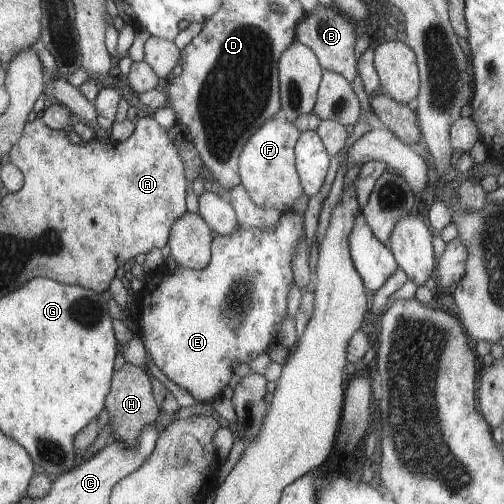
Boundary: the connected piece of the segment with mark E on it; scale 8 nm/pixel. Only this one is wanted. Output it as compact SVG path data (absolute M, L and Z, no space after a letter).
M286 212L282 214L276 229L270 231L258 231L257 229L242 229L240 224L237 230L230 235L217 235L215 241L212 242L212 261L211 265L206 266L203 270L189 270L186 267L178 267L173 263L169 263L164 270L152 273L144 282L143 289L138 293L140 318L138 318L140 336L143 339L146 351L150 353L150 357L156 363L160 371L177 386L187 389L193 398L200 403L212 403L212 400L226 388L230 376L232 376L232 366L236 362L244 362L247 364L250 358L258 356L258 354L266 353L270 343L276 341L279 326L283 324L283 319L287 316L287 293L294 284L293 272L291 271L292 260L298 253L299 239L305 234L303 225L303 215L296 212Z

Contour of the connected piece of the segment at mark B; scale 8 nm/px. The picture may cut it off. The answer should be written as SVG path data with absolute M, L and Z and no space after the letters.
M318 6L314 13L307 13L303 21L296 26L296 39L311 48L318 56L324 69L342 74L348 82L352 82L359 72L356 68L356 56L354 56L354 44L356 44L356 32L354 26L346 20L335 6Z

